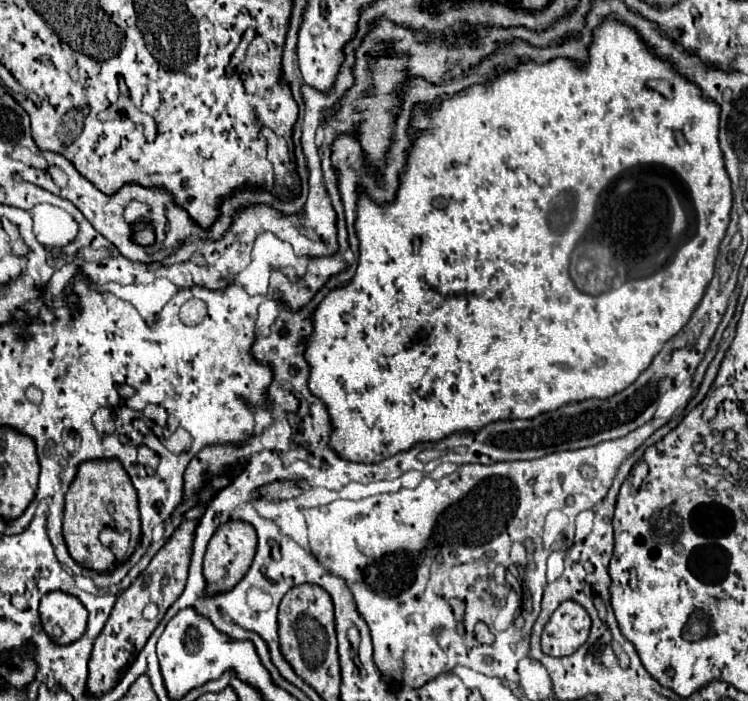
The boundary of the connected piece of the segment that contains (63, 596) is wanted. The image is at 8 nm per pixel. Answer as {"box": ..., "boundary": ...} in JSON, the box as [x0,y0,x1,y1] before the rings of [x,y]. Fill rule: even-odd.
{"box":[40,590,88,644],"boundary":[[[54,590],[42,596],[40,616],[46,634],[60,644],[70,644],[86,630],[88,610],[84,604],[62,590]]]}

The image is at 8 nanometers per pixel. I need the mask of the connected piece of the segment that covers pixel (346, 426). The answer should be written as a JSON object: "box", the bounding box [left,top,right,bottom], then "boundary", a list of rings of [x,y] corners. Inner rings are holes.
{"box":[304,16,732,464],"boundary":[[[608,16],[608,18],[604,18],[604,20],[602,20],[602,22],[600,22],[600,24],[598,24],[598,26],[596,26],[596,28],[594,28],[594,30],[592,30],[592,42],[590,42],[590,58],[588,58],[588,60],[586,60],[586,64],[578,64],[578,62],[572,62],[572,60],[568,60],[568,58],[554,58],[554,60],[550,60],[550,62],[544,62],[544,64],[538,64],[538,62],[522,62],[522,64],[518,64],[518,66],[516,66],[516,68],[512,68],[512,70],[504,70],[504,68],[498,68],[498,70],[496,70],[496,74],[494,74],[494,78],[490,78],[490,80],[486,80],[486,82],[482,82],[482,84],[472,84],[472,86],[470,86],[470,88],[466,88],[466,90],[462,90],[462,92],[458,92],[458,94],[452,94],[452,96],[448,96],[448,94],[444,94],[444,96],[442,96],[442,100],[440,100],[440,104],[438,104],[438,106],[436,106],[436,108],[430,108],[430,106],[428,106],[428,108],[422,108],[422,106],[416,106],[416,108],[414,108],[414,110],[412,110],[412,116],[410,116],[410,128],[408,128],[408,136],[412,136],[412,142],[410,142],[410,150],[408,150],[408,156],[406,156],[406,166],[404,166],[404,170],[402,170],[402,174],[400,174],[400,186],[398,186],[398,192],[396,192],[396,198],[394,198],[394,200],[392,200],[392,202],[388,202],[388,204],[376,204],[376,202],[374,202],[374,200],[372,200],[372,198],[370,198],[370,196],[366,196],[366,190],[360,190],[360,192],[358,192],[358,202],[356,202],[356,224],[354,224],[354,226],[356,226],[356,234],[358,234],[358,240],[360,240],[360,258],[358,258],[358,268],[356,268],[356,274],[354,274],[354,278],[352,278],[352,280],[350,280],[350,282],[348,282],[348,284],[346,284],[346,286],[342,286],[342,288],[334,288],[334,290],[330,290],[330,292],[328,292],[328,294],[326,294],[326,296],[324,296],[324,300],[322,300],[322,302],[320,302],[320,304],[318,304],[318,306],[316,306],[316,310],[314,310],[314,314],[312,314],[312,324],[314,324],[314,330],[312,330],[312,334],[310,334],[310,336],[308,336],[308,338],[306,338],[306,340],[304,340],[304,344],[306,344],[306,350],[304,350],[304,360],[306,360],[306,362],[308,362],[308,366],[310,366],[310,378],[308,378],[308,388],[310,388],[310,392],[312,392],[312,394],[314,394],[314,396],[316,396],[316,398],[320,398],[320,400],[322,400],[322,402],[324,402],[324,404],[326,404],[326,408],[328,408],[328,414],[330,414],[330,426],[332,426],[332,434],[330,434],[330,448],[332,448],[332,450],[334,450],[334,452],[336,452],[336,454],[338,454],[338,456],[340,456],[340,458],[344,458],[344,460],[350,460],[350,462],[360,462],[360,464],[376,464],[376,462],[382,462],[382,460],[386,460],[386,458],[388,458],[388,456],[394,456],[394,454],[398,454],[398,452],[404,452],[404,450],[410,450],[410,448],[412,448],[412,446],[416,446],[416,444],[422,444],[422,442],[440,442],[440,440],[442,440],[442,438],[448,438],[448,436],[450,436],[450,434],[454,434],[454,432],[478,432],[478,430],[480,430],[480,428],[484,428],[484,426],[486,426],[486,424],[490,424],[490,422],[498,422],[498,420],[518,420],[518,418],[524,418],[524,420],[530,420],[530,418],[536,418],[536,416],[540,416],[540,414],[544,414],[544,412],[554,412],[554,410],[558,410],[558,408],[562,408],[562,406],[566,406],[566,404],[572,404],[572,402],[582,402],[582,400],[590,400],[590,398],[600,398],[600,400],[606,400],[606,398],[612,398],[612,396],[614,396],[614,394],[618,394],[618,392],[622,392],[622,390],[626,390],[626,388],[628,388],[628,386],[630,386],[630,384],[634,384],[634,382],[636,382],[636,378],[638,378],[638,376],[640,376],[640,374],[642,374],[642,372],[644,372],[644,370],[646,370],[646,368],[648,368],[648,366],[650,366],[650,364],[652,364],[652,360],[654,360],[654,356],[656,356],[656,354],[658,354],[658,352],[660,352],[660,350],[662,350],[662,346],[664,346],[664,344],[666,344],[666,342],[668,342],[668,340],[670,340],[670,338],[674,338],[674,336],[676,336],[676,334],[678,334],[678,332],[680,332],[680,330],[682,330],[682,328],[684,328],[684,326],[686,326],[686,324],[688,324],[688,320],[690,320],[690,318],[692,318],[692,314],[694,314],[694,310],[696,310],[696,306],[698,306],[698,304],[700,304],[700,300],[702,300],[702,296],[704,296],[704,292],[706,292],[706,288],[708,288],[708,284],[710,284],[710,280],[712,280],[712,276],[714,276],[714,262],[716,262],[716,256],[718,256],[718,246],[720,246],[720,242],[722,242],[722,238],[724,238],[724,234],[726,234],[726,228],[728,228],[728,222],[730,222],[730,210],[732,210],[732,186],[730,186],[730,178],[728,178],[728,172],[726,172],[726,166],[724,166],[724,156],[722,156],[722,150],[720,150],[720,144],[718,144],[718,122],[720,122],[720,106],[718,106],[718,104],[716,104],[716,102],[712,102],[712,100],[708,100],[708,98],[704,98],[704,96],[702,96],[702,90],[700,90],[700,88],[698,88],[698,86],[696,86],[696,84],[694,84],[694,82],[690,82],[690,80],[686,80],[686,78],[684,78],[684,76],[682,76],[682,74],[680,74],[680,72],[678,72],[678,70],[676,70],[676,68],[674,68],[674,64],[672,64],[672,62],[670,62],[670,60],[666,60],[666,58],[660,58],[660,56],[656,56],[656,54],[654,54],[654,50],[652,50],[652,48],[650,48],[650,46],[648,46],[648,44],[646,44],[646,42],[644,42],[644,40],[642,40],[642,36],[640,36],[640,34],[638,34],[638,30],[634,30],[634,28],[632,28],[632,26],[628,26],[628,24],[624,24],[624,22],[620,22],[620,20],[616,20],[616,18],[612,18],[612,16]],[[660,82],[666,82],[666,84],[668,84],[668,86],[670,86],[670,92],[668,92],[668,94],[664,94],[664,92],[662,92],[662,90],[660,90]],[[670,168],[672,168],[672,170],[676,170],[676,172],[678,172],[678,174],[680,174],[680,176],[682,176],[682,178],[684,178],[684,180],[686,180],[686,184],[688,184],[688,188],[690,188],[690,192],[692,192],[692,200],[694,200],[694,209],[695,209],[695,215],[696,215],[696,216],[698,216],[698,230],[696,230],[696,236],[694,236],[694,238],[692,238],[692,240],[690,240],[690,242],[688,242],[688,244],[684,244],[684,246],[682,246],[682,248],[680,248],[680,250],[678,250],[678,252],[676,252],[676,256],[674,256],[674,258],[672,258],[672,264],[668,264],[668,266],[665,266],[665,267],[664,267],[664,268],[662,268],[662,269],[660,269],[660,270],[658,270],[658,268],[660,268],[660,266],[662,266],[662,264],[664,264],[664,262],[666,262],[666,260],[656,260],[656,258],[660,258],[660,256],[662,256],[662,254],[660,254],[660,252],[664,252],[664,248],[666,248],[666,246],[668,246],[668,242],[670,242],[670,224],[672,224],[672,206],[670,206],[670,194],[672,194],[672,190],[670,190],[670,186],[672,186],[672,184],[670,184],[670,176],[668,176],[668,170],[670,170]],[[595,213],[596,213],[596,226],[598,226],[598,234],[600,234],[600,242],[602,242],[602,244],[606,244],[606,246],[608,246],[608,248],[610,248],[610,250],[612,250],[612,252],[614,252],[614,260],[616,260],[616,264],[618,264],[618,268],[624,268],[624,270],[626,270],[626,272],[632,272],[632,270],[640,270],[640,272],[648,272],[648,270],[650,270],[650,272],[654,272],[654,270],[658,270],[658,272],[654,272],[654,274],[652,274],[652,276],[646,276],[646,278],[638,278],[638,280],[630,280],[630,282],[624,282],[624,284],[622,284],[622,286],[620,286],[620,288],[614,288],[614,290],[608,290],[608,292],[606,292],[606,294],[598,294],[598,296],[590,296],[590,294],[584,294],[584,292],[580,292],[580,290],[578,290],[578,288],[576,288],[576,286],[574,286],[574,282],[572,282],[572,278],[570,278],[570,274],[568,274],[568,266],[570,266],[570,254],[572,254],[572,250],[574,250],[574,246],[576,246],[576,245],[577,245],[577,244],[578,244],[578,242],[579,242],[579,241],[580,241],[580,240],[582,240],[582,239],[583,239],[583,238],[584,238],[584,236],[585,236],[585,234],[586,234],[586,232],[587,232],[587,230],[588,230],[588,229],[589,229],[589,228],[590,228],[590,226],[591,226],[591,224],[592,224],[592,223],[593,223],[593,221],[594,221],[594,218],[595,218]]]}

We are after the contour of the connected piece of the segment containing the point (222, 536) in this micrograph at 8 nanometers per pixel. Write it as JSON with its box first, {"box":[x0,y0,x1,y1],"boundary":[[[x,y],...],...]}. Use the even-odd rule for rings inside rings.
{"box":[204,520,258,594],"boundary":[[[230,520],[226,524],[222,524],[214,536],[208,542],[208,550],[204,556],[204,576],[208,582],[208,594],[218,594],[224,590],[230,590],[232,586],[236,586],[236,582],[240,582],[240,578],[248,572],[254,554],[256,554],[256,546],[258,546],[258,538],[256,538],[256,530],[252,524],[244,522],[244,520]]]}

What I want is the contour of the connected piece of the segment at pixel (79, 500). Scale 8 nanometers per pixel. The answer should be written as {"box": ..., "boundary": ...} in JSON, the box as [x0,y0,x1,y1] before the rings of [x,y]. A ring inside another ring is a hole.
{"box":[64,458,140,572],"boundary":[[[116,458],[102,460],[86,460],[78,466],[76,478],[70,484],[65,495],[64,507],[64,539],[70,556],[92,570],[106,572],[118,566],[114,554],[102,546],[98,534],[104,526],[112,526],[116,530],[130,530],[130,548],[134,550],[140,540],[140,514],[138,514],[138,496],[136,488],[124,470],[124,466]],[[108,504],[116,504],[116,512],[108,514]]]}

